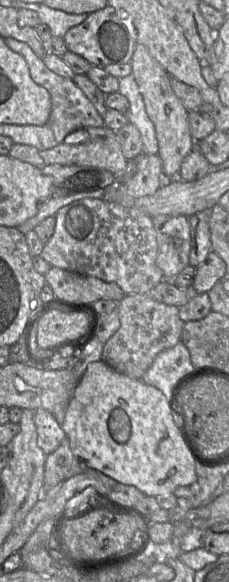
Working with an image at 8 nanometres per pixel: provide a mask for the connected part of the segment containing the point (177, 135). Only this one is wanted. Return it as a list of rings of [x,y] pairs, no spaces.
[[[136,44],[130,61],[132,74],[143,97],[148,117],[153,122],[158,141],[158,156],[162,161],[164,180],[177,178],[184,158],[193,150],[194,140],[188,124],[188,110],[177,98],[170,85],[170,75],[154,59],[147,48]]]

